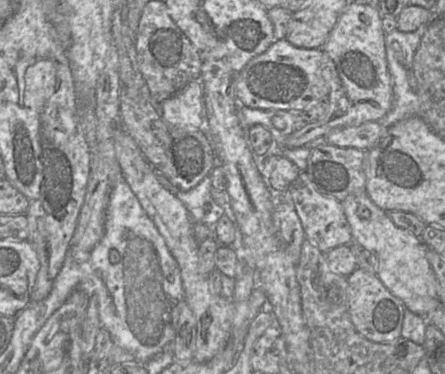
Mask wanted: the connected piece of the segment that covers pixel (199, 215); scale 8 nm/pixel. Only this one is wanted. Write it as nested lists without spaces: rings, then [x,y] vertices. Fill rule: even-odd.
[[[158,174],[158,181],[183,202],[196,223],[215,225],[223,215],[233,220],[230,201],[220,206],[213,200],[209,177],[204,178],[197,186],[188,191],[177,188],[163,174]]]

